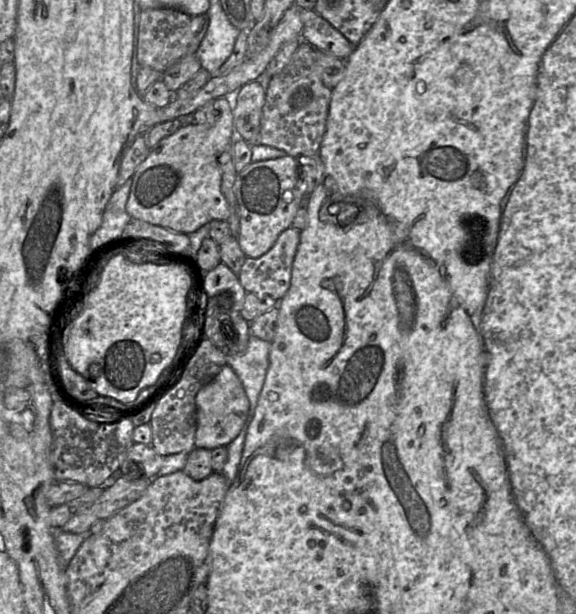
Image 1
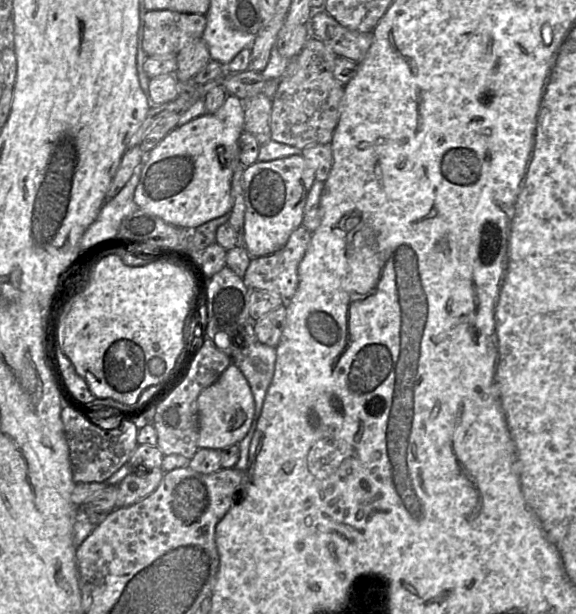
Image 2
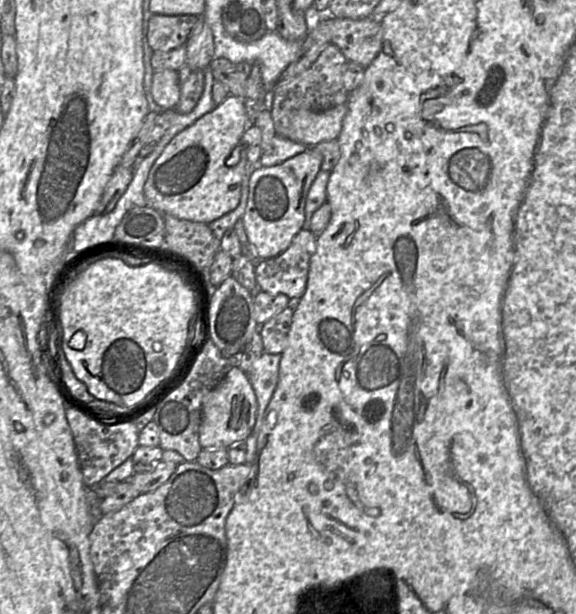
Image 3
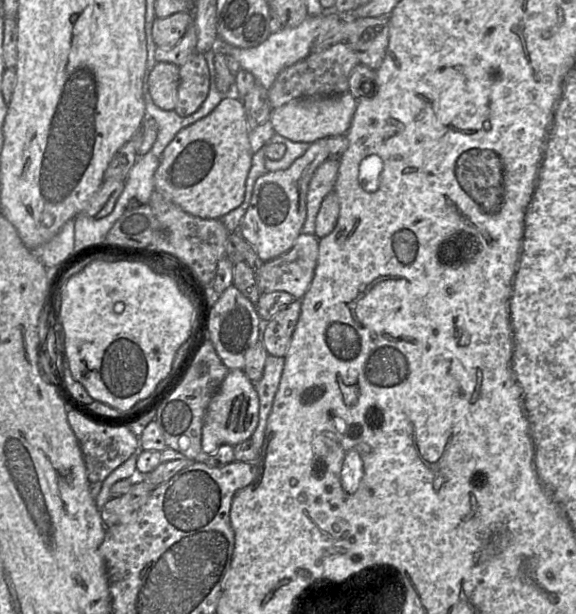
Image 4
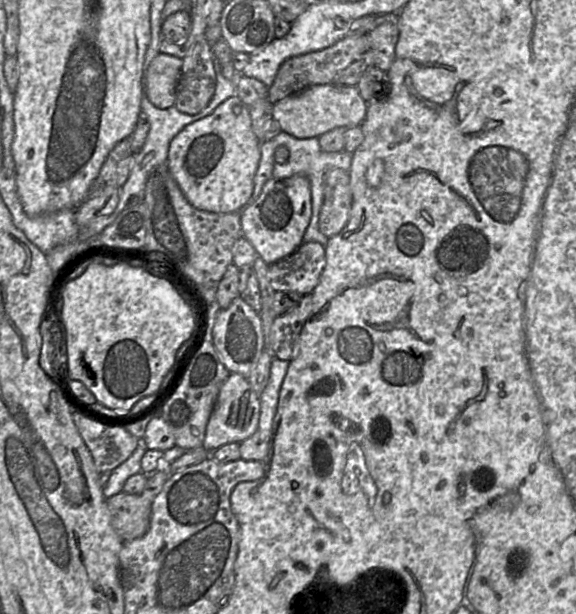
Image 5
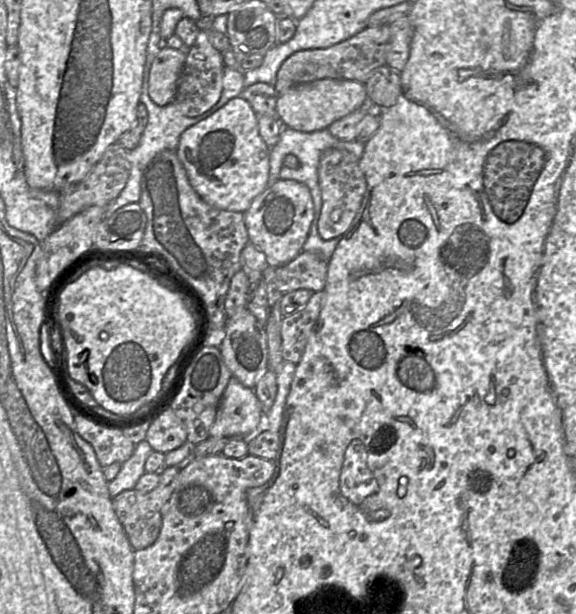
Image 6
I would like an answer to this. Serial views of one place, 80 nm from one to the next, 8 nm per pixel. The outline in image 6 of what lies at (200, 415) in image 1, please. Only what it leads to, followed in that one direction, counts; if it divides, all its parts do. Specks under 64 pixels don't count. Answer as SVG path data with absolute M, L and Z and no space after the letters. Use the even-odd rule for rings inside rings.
M232 376L223 392L208 438L250 438L261 427L262 409L254 389L244 386Z

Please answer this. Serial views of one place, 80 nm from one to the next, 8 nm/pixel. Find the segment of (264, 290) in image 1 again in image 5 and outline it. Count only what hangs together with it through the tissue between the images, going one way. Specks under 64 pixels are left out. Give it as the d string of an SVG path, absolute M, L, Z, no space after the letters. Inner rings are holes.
M318 242L302 243L291 255L270 264L267 277L274 291L313 292L325 265L325 248Z

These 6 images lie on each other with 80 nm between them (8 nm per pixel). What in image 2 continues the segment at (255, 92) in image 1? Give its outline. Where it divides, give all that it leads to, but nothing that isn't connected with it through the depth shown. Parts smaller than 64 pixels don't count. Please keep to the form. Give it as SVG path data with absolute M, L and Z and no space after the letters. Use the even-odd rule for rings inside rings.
M264 93L243 99L244 131L252 134L259 146L271 140L271 107L272 100Z

